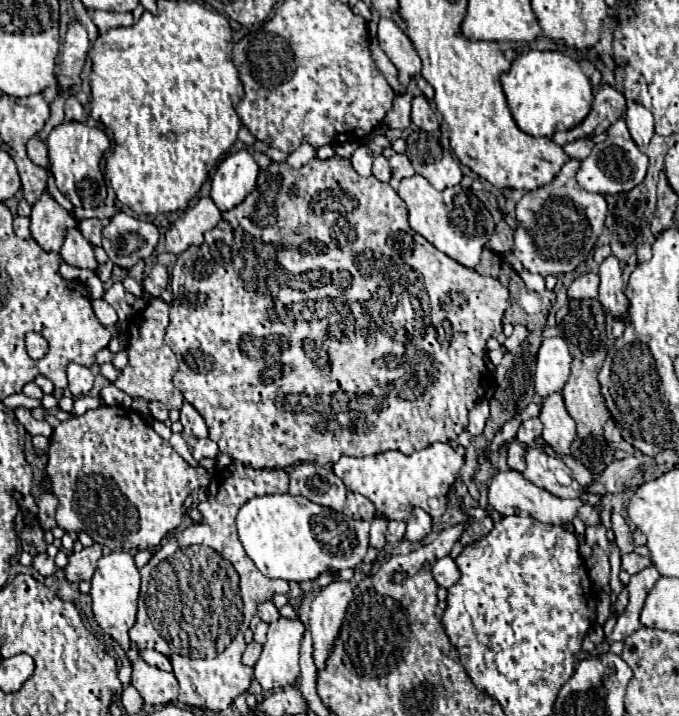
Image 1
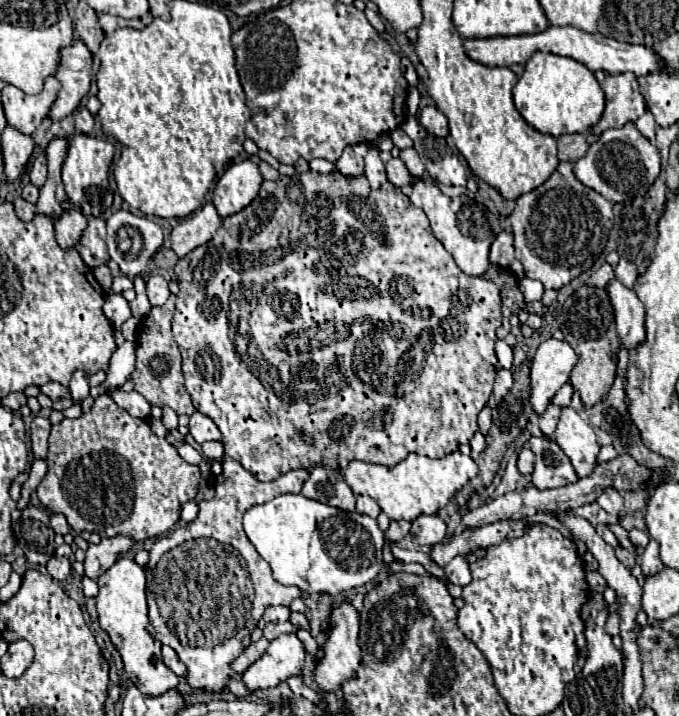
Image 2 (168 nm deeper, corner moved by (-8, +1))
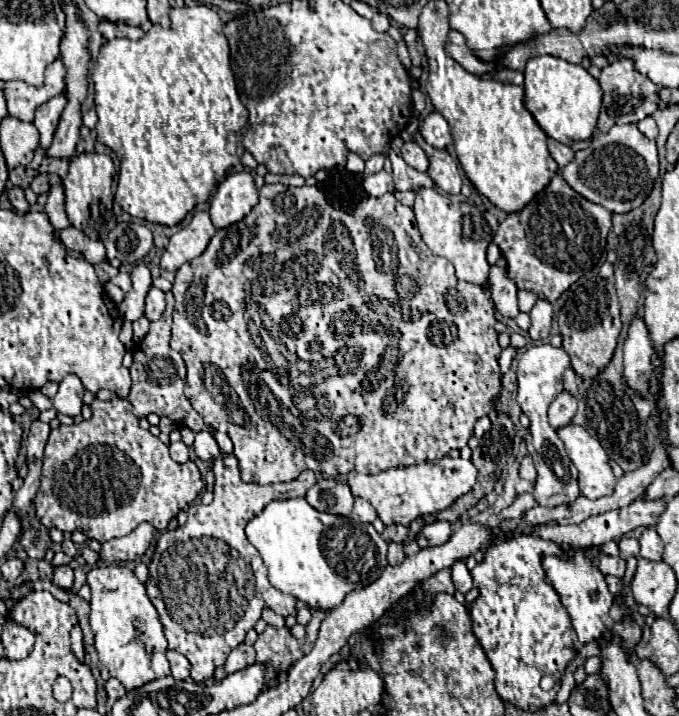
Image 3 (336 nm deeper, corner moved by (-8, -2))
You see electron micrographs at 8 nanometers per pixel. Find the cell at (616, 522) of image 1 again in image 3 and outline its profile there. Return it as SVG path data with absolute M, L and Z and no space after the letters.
M568 424L558 430L566 454L578 468L580 494L586 498L602 498L614 492L616 476L608 464L608 454L602 444L582 426Z

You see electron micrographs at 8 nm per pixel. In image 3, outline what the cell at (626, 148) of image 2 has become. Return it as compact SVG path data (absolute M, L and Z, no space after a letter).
M636 124L614 126L608 134L598 132L586 150L576 152L574 160L562 168L562 176L590 202L602 204L610 212L630 212L646 200L654 180L658 178L656 142L648 140Z

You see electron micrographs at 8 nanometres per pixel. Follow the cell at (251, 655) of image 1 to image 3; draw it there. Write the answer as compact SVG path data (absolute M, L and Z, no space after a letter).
M240 644L238 648L234 648L224 664L226 672L232 674L232 672L238 672L238 670L244 670L246 666L254 664L256 662L256 650L252 646L246 646L246 644Z

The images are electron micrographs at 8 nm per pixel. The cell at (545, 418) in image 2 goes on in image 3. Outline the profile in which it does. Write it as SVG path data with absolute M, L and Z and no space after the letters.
M562 392L558 394L558 398L550 404L550 410L548 410L548 422L554 430L566 426L576 414L576 398L570 396L568 392Z

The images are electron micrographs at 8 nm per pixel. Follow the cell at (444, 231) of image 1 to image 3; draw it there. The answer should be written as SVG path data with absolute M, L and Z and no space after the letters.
M420 188L416 192L414 214L418 220L422 240L428 244L428 248L434 254L444 256L454 264L458 280L466 280L474 284L484 284L488 280L490 266L486 260L486 248L492 242L498 228L498 220L494 216L490 216L488 212L480 212L472 204L454 202L448 196L442 196L434 188L432 190Z

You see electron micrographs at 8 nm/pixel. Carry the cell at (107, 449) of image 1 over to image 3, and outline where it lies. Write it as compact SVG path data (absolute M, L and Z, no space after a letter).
M94 400L90 420L82 420L80 424L72 426L62 424L58 430L50 432L44 452L42 484L36 492L34 506L38 520L46 528L60 528L62 532L80 530L88 538L94 538L102 544L110 538L130 534L142 522L152 524L156 530L166 530L168 522L180 510L192 504L202 490L204 480L196 464L192 460L186 464L174 462L168 456L168 446L138 426L138 418L126 400Z

